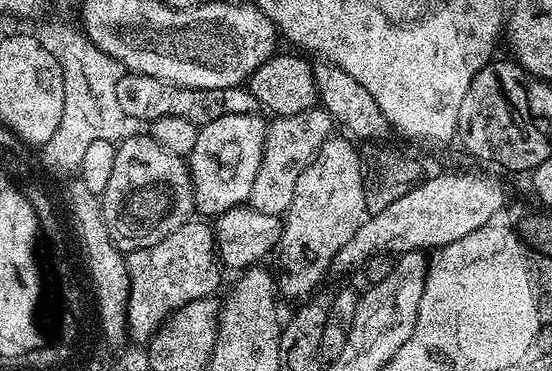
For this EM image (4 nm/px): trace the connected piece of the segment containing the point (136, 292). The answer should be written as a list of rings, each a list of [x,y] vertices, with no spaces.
[[[209,222],[185,223],[165,237],[167,239],[151,247],[142,247],[126,255],[126,268],[130,270],[130,300],[138,307],[148,305],[154,317],[160,317],[162,324],[187,305],[213,296],[220,272],[216,262],[214,229]]]

